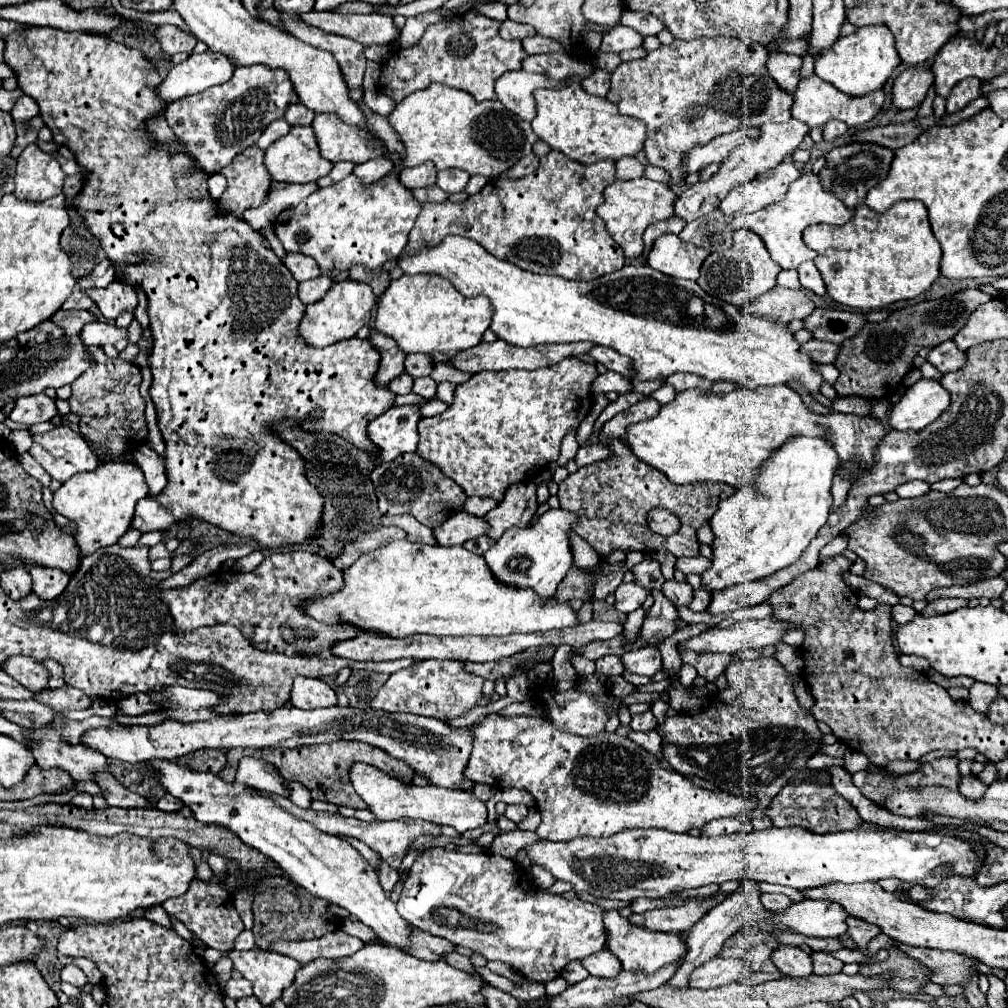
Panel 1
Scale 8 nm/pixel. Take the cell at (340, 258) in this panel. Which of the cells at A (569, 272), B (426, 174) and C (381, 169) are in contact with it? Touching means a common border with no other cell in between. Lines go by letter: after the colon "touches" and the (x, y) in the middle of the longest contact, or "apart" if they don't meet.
A: touches (412, 228)
B: touches (402, 183)
C: touches (357, 178)

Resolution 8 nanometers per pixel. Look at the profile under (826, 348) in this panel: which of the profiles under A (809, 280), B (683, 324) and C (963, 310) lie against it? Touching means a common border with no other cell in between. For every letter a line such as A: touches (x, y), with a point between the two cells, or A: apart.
A: apart
B: touches (809, 355)
C: touches (838, 354)

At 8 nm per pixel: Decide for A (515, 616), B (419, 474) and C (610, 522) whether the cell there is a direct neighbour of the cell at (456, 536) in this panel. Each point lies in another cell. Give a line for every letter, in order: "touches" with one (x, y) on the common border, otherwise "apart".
A: touches (449, 545)
B: touches (447, 516)
C: apart

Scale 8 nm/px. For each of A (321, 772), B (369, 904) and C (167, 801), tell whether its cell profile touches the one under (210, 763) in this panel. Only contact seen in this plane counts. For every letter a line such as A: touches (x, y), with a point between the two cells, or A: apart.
A: touches (225, 764)
B: touches (194, 771)
C: apart

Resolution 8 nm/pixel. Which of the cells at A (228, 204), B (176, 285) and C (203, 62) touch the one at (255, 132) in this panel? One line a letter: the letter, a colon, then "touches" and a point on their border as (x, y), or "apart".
A: touches (236, 157)
B: touches (193, 162)
C: touches (203, 89)

